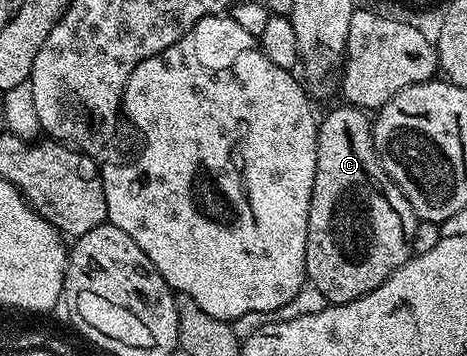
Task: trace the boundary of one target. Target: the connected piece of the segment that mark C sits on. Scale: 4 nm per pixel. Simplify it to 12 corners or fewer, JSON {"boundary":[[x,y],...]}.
{"boundary":[[363,108],[317,125],[305,275],[329,304],[414,255]]}

